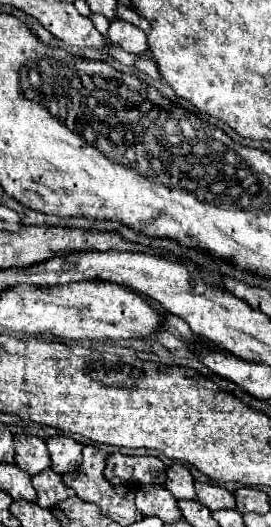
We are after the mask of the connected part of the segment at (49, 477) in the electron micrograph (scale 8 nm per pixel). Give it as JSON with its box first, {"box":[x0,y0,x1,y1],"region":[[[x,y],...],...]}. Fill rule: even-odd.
{"box":[32,468,74,508],"region":[[[46,468],[40,474],[32,476],[32,486],[38,492],[36,504],[42,506],[42,508],[54,508],[58,502],[62,502],[62,500],[66,500],[74,494],[74,490],[64,486],[62,476],[52,472],[50,468]]]}

